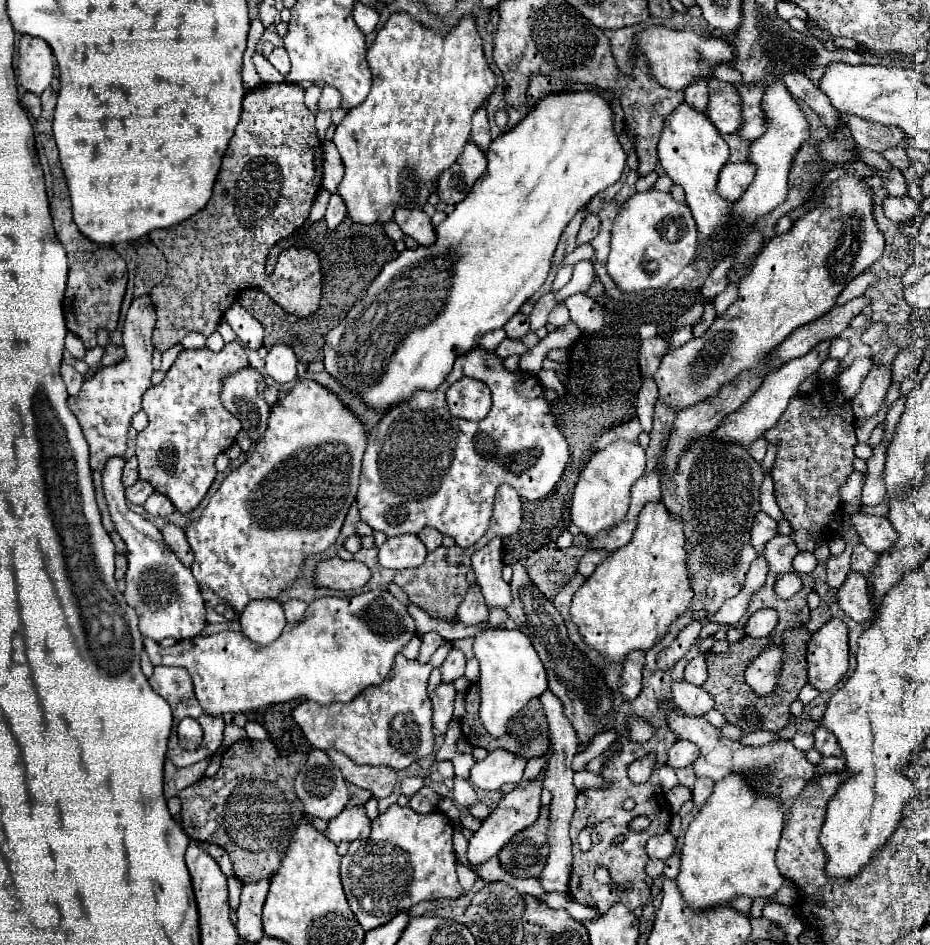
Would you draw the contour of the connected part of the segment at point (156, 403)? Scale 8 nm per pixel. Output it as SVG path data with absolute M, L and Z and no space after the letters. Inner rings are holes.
M239 342L225 344L221 352L209 348L181 350L165 380L151 386L143 396L149 424L137 434L139 478L149 480L157 492L167 494L181 512L191 512L199 506L215 480L215 458L235 442L241 430L239 420L223 408L219 394L221 378L247 364L247 354Z

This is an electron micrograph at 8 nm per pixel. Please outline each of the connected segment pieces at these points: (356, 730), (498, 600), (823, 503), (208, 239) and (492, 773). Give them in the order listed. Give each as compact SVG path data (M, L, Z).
M445 640L425 666L397 654L391 672L381 686L365 688L351 702L333 702L329 706L301 702L293 710L293 720L303 730L305 738L319 750L339 750L355 764L391 766L403 770L433 752L433 712L427 696L427 682L431 670L441 666L452 647L453 642Z
M493 538L473 556L473 570L489 608L507 608L511 604L511 586L502 577L501 538Z
M835 380L823 384L821 392L805 396L805 400L795 396L783 418L763 438L767 442L779 442L775 470L771 470L777 506L795 530L793 540L799 552L813 552L815 540L827 534L829 516L839 510L839 486L853 470L853 446L857 438L851 402L837 390Z
M259 84L243 98L241 120L223 156L221 172L213 186L209 204L191 216L189 220L167 228L153 230L151 242L167 258L167 274L159 286L149 292L149 298L157 310L157 326L153 330L153 344L159 352L165 352L173 344L179 344L191 330L209 336L215 332L221 316L237 300L237 294L247 288L261 288L265 276L265 260L269 250L281 240L293 234L307 220L315 194L321 190L321 140L315 132L315 116L303 104L305 90L299 84Z
M495 750L495 752L489 752L489 756L485 760L477 762L471 768L469 780L475 788L499 790L507 782L519 782L523 778L525 764L527 764L527 760L523 760L511 752Z

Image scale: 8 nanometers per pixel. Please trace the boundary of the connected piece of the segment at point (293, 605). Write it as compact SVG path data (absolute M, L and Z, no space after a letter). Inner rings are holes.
M287 600L287 602L283 604L283 610L285 610L285 618L287 618L287 622L297 622L297 620L301 620L305 608L307 608L307 604L301 602L301 600Z

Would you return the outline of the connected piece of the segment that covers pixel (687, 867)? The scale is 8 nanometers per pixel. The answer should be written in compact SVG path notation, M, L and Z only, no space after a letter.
M725 776L715 784L711 800L695 814L683 842L683 860L677 888L695 912L729 904L735 898L773 896L783 884L775 864L775 850L783 830L783 812L777 800L755 796L739 776Z

